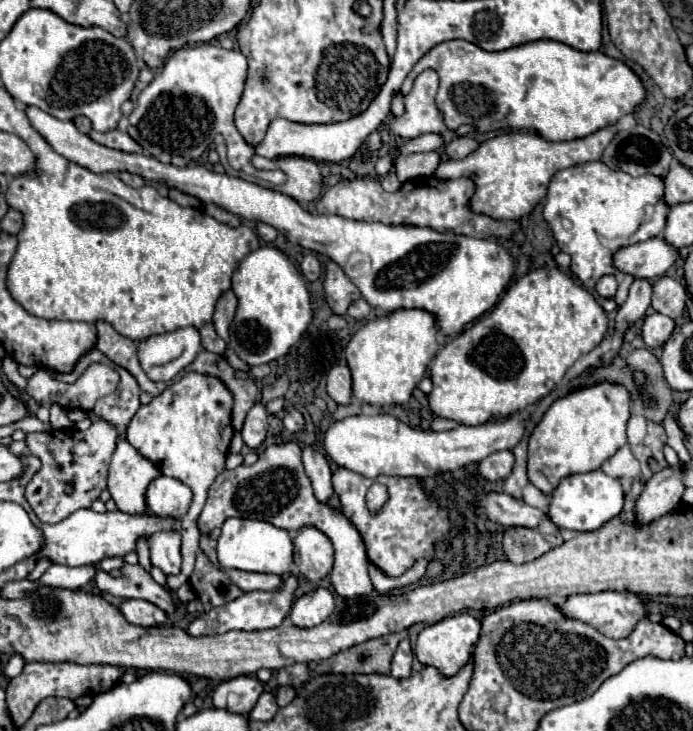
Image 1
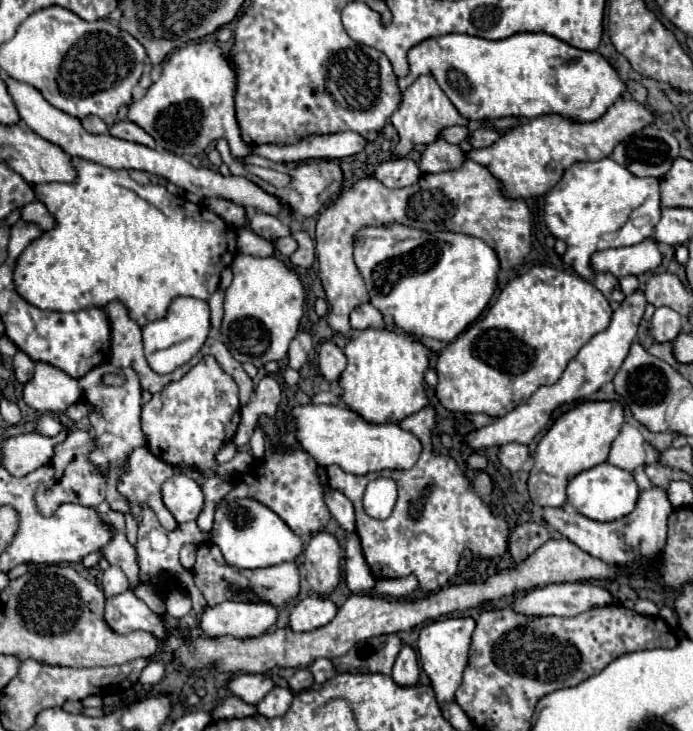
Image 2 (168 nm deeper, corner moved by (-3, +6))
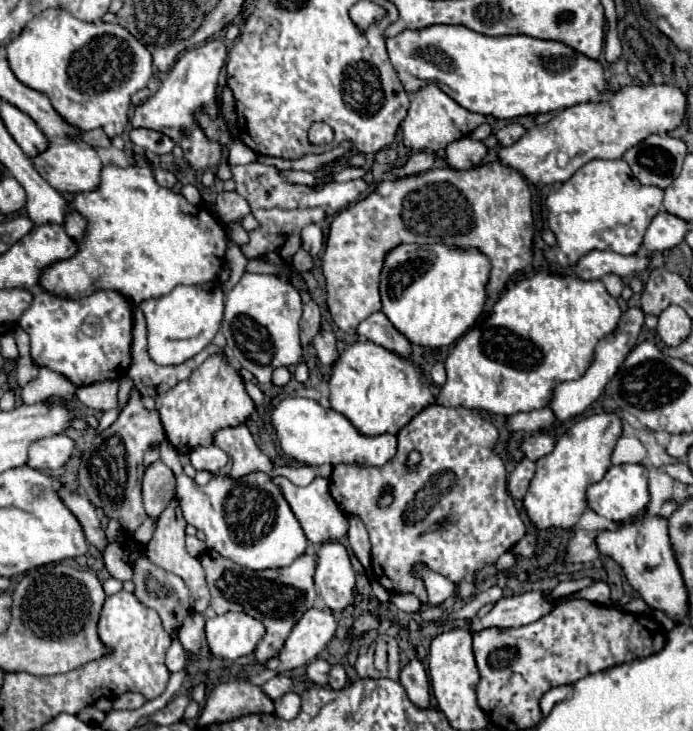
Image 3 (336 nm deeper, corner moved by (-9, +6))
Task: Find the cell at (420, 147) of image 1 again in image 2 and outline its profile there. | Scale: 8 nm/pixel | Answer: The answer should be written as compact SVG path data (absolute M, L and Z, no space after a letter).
M450 126L446 130L440 130L438 138L450 142L450 144L460 144L462 140L468 138L468 128L466 126Z

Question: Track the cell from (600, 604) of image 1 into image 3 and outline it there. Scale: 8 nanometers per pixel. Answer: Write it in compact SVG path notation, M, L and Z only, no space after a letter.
M526 592L512 598L502 598L494 604L494 608L482 616L472 618L468 630L472 634L486 628L518 628L536 622L546 616L554 608L554 602L542 596L542 592Z

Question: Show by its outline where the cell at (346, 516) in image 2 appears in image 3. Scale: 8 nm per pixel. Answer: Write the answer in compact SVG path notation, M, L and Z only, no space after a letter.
M348 516L348 524L350 524L350 530L348 530L348 540L350 540L350 546L356 554L356 558L360 560L360 564L364 566L366 574L370 580L374 580L374 574L372 574L372 566L370 566L370 540L368 540L368 532L366 532L366 526L362 524L360 518L350 518Z

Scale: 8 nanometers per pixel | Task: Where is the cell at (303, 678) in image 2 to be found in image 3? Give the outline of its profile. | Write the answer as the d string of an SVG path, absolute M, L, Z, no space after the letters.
M316 658L314 662L308 664L308 678L320 686L328 684L328 672L330 672L332 664L324 658Z

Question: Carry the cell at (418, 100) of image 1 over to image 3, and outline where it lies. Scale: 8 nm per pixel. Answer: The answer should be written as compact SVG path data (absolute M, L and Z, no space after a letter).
M434 82L420 88L410 102L408 116L402 122L402 134L404 134L404 146L410 150L444 150L450 142L460 140L468 136L474 128L484 124L486 118L482 114L470 112L462 106L458 106L450 96L446 96Z

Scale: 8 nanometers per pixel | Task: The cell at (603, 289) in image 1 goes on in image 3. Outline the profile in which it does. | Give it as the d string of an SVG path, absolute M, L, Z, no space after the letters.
M608 274L608 276L602 278L602 282L604 282L606 290L608 290L614 298L620 296L620 292L622 292L622 288L624 288L624 282L622 282L620 276L616 276L616 274Z

